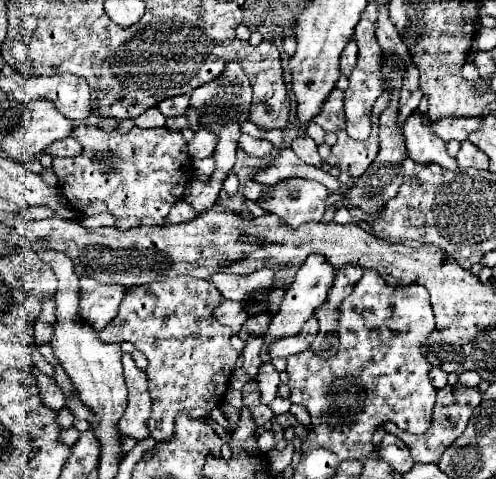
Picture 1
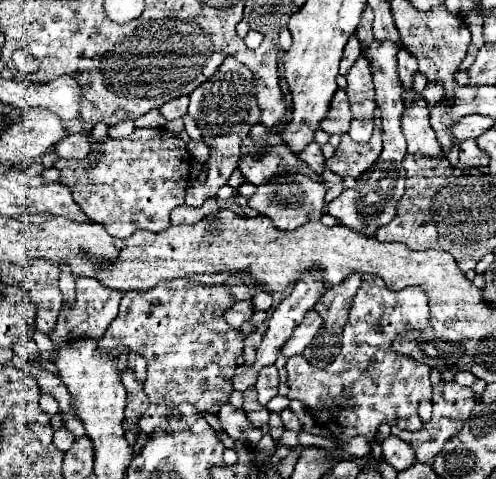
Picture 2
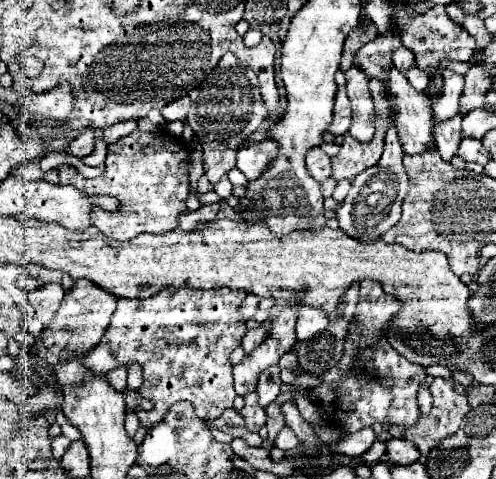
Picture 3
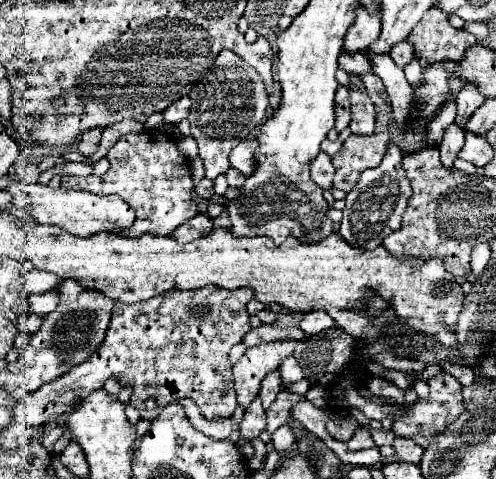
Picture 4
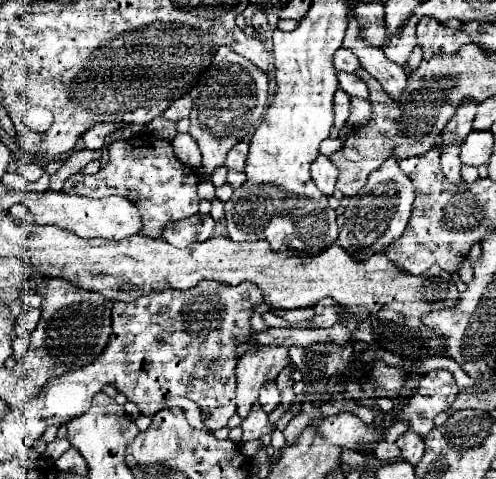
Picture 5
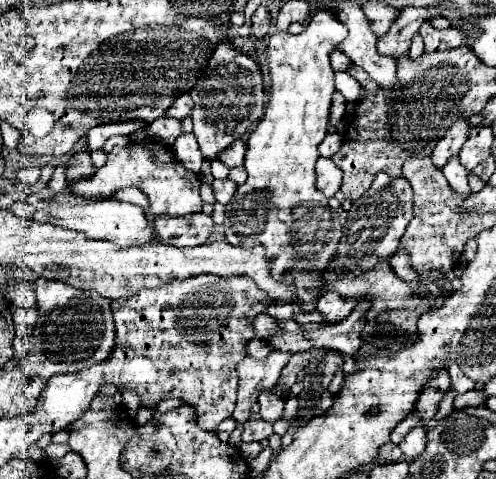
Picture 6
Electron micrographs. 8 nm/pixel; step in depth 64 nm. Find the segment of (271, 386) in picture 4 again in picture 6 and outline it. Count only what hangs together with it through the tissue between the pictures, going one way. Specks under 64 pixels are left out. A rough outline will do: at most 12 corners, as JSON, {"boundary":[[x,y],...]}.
{"boundary":[[266,390],[258,396],[262,420],[284,416],[284,400]]}

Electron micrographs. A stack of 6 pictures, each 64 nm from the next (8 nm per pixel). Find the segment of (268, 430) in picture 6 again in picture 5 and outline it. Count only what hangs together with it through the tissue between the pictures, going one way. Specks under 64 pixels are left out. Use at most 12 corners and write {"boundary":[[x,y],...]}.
{"boundary":[[260,406],[244,418],[242,442],[270,434],[274,428]]}

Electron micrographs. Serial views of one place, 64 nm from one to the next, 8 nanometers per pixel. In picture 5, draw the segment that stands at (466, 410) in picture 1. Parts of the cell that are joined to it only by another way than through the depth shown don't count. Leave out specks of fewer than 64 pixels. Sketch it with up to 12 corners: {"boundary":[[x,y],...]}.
{"boundary":[[448,370],[420,380],[397,421],[426,436],[452,412],[458,386]]}

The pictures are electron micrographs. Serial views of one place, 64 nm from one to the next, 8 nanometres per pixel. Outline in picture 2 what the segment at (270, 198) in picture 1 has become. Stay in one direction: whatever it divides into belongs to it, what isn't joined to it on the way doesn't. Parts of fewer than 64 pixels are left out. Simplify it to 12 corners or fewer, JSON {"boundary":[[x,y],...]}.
{"boundary":[[300,172],[256,186],[248,206],[280,230],[322,218],[324,186]]}

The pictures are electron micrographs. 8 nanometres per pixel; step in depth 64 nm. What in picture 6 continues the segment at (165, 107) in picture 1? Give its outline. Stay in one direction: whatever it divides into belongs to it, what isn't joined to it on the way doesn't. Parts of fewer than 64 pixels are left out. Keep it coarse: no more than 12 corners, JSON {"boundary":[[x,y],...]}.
{"boundary":[[188,94],[176,98],[166,116],[184,120],[194,104]]}

